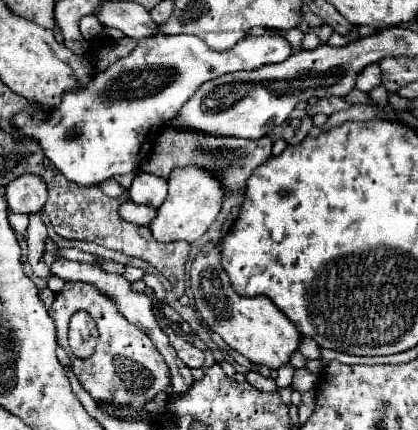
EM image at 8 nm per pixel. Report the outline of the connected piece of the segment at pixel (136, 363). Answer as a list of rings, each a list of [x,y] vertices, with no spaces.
[[[65,282],[63,290],[55,296],[49,308],[49,316],[53,318],[57,326],[59,345],[67,348],[69,318],[77,310],[85,310],[91,314],[91,318],[95,318],[95,324],[99,328],[99,344],[89,358],[77,360],[75,356],[69,356],[69,360],[71,360],[71,368],[75,376],[79,378],[83,388],[95,398],[97,404],[111,402],[115,406],[119,404],[119,406],[141,408],[145,402],[153,400],[157,392],[167,390],[167,386],[171,384],[171,374],[161,352],[155,348],[155,344],[149,340],[149,336],[143,330],[139,330],[127,318],[123,318],[115,300],[103,294],[93,284]]]

